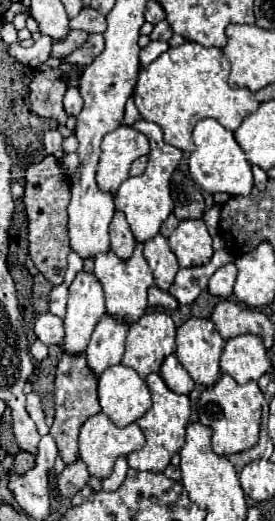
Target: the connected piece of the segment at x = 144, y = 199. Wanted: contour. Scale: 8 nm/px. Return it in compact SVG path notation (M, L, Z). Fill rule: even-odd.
M140 119L132 127L136 131L144 133L148 137L148 141L150 141L148 167L146 167L146 171L140 177L128 177L120 185L120 189L114 195L114 205L116 205L118 211L124 211L126 221L128 221L132 233L134 233L134 239L138 243L144 243L144 241L152 239L160 231L160 225L166 221L166 217L174 209L174 203L172 203L172 197L170 197L170 177L172 177L174 169L178 167L178 163L182 159L182 151L172 147L172 145L168 145L162 139L162 131L160 131L160 127L156 123Z

